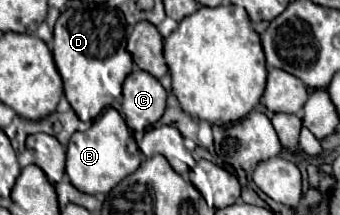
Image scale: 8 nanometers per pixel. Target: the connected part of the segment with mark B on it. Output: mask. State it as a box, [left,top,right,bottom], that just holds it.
[65,107,141,195]

